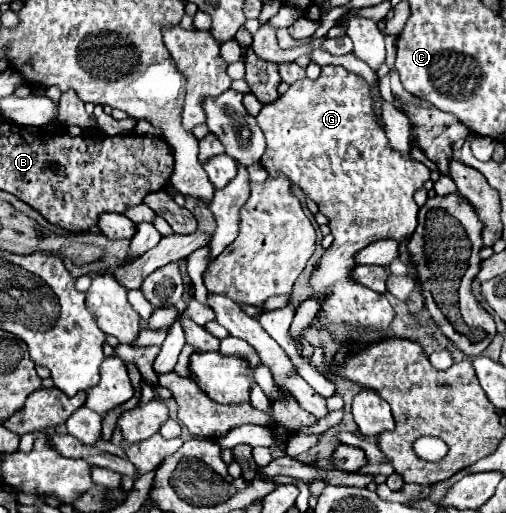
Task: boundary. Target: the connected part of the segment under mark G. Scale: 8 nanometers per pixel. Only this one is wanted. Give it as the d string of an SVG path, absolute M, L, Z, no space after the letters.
M322 66L318 80L304 78L294 82L276 102L264 104L256 120L266 136L266 152L260 160L266 172L272 178L282 174L292 184L300 186L302 192L312 198L320 206L320 212L330 220L328 226L332 230L334 242L330 248L326 248L310 274L312 292L324 294L316 314L316 328L328 330L334 324L350 324L356 328L368 328L372 332L388 330L394 320L394 310L386 294L378 294L354 280L354 268L358 266L354 256L372 242L390 238L402 244L412 236L418 224L418 204L414 202L414 192L422 188L432 170L418 160L402 156L390 146L384 124L380 124L374 112L374 100L368 84L342 66Z

